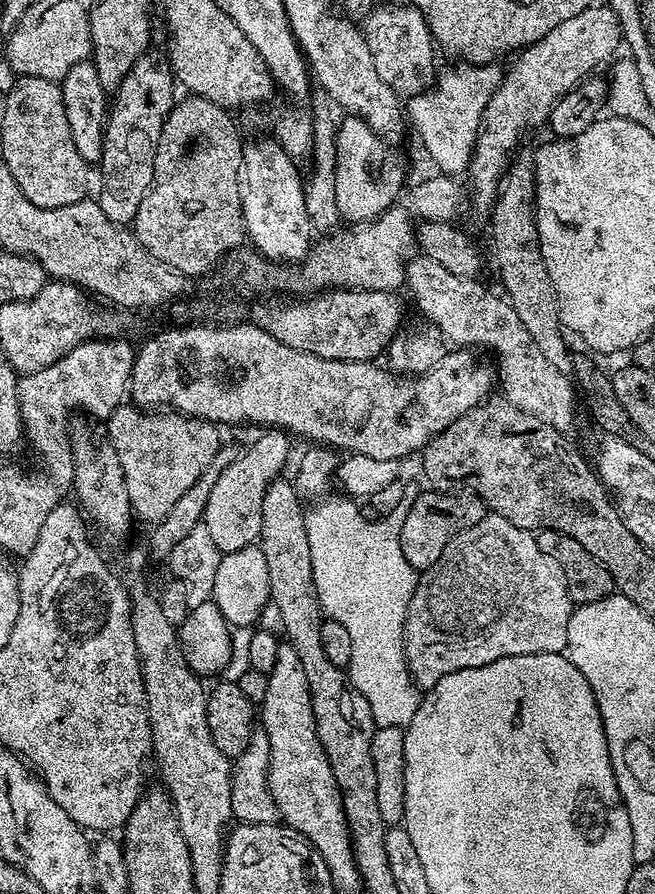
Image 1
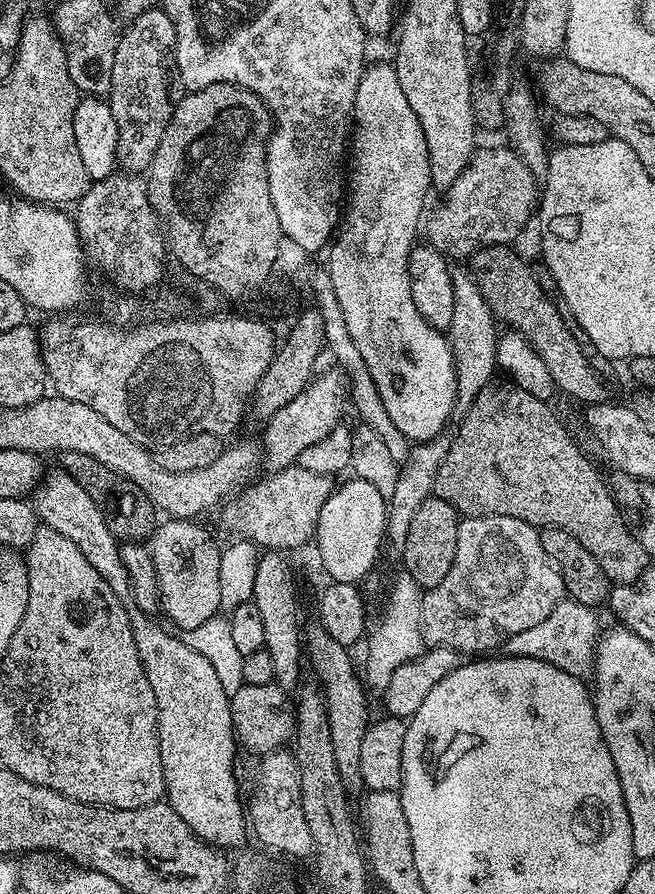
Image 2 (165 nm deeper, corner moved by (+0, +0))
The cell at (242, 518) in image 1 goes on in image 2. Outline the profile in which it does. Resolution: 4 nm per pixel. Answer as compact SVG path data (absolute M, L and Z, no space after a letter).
M332 368L317 373L307 387L286 406L282 406L262 431L262 462L267 471L278 472L300 460L300 454L308 446L322 438L341 423L341 416L349 397L349 381L341 369Z

